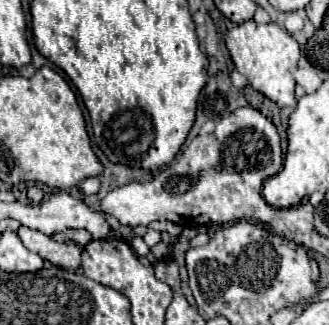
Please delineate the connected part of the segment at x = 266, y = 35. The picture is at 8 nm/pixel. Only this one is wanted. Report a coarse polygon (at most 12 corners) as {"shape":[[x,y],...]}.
{"shape":[[274,22],[226,34],[236,70],[280,108],[296,106],[298,42]]}

